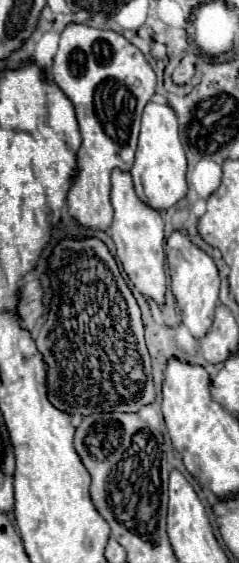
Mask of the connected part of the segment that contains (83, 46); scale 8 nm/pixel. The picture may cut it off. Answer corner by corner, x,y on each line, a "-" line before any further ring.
69,23
61,33
61,41
53,59
51,73
53,73
53,81
73,101
81,137
83,137
83,143
77,151
77,171
75,171
71,189
67,193
69,215
73,215
81,225
87,225
91,229
107,229
113,217
113,209
109,203
111,171
115,167
129,171
133,165
141,113
147,101
151,99
151,95
155,93
155,71
147,63
145,55
135,45
131,45
123,35
115,31
103,31
103,29
95,29
79,23

